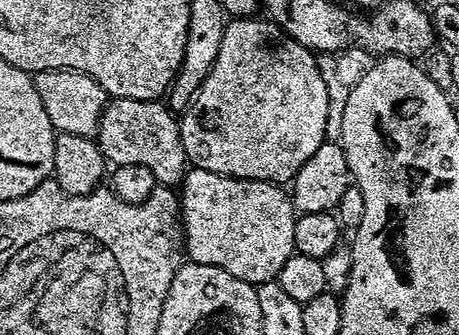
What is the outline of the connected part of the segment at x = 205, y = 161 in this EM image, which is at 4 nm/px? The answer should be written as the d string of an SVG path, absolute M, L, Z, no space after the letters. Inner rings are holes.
M233 18L226 25L211 72L180 115L182 144L188 161L199 169L227 177L289 184L299 168L315 156L315 148L327 140L327 84L323 84L314 51L289 37L278 23L259 19Z

